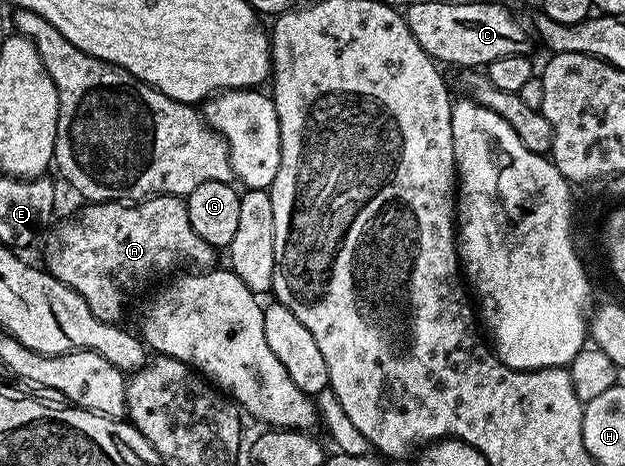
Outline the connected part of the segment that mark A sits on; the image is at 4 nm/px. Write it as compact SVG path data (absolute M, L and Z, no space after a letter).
M158 194L137 201L135 204L122 202L94 202L85 205L85 210L77 218L55 227L56 235L48 246L46 269L62 284L74 288L82 300L90 306L90 312L103 322L119 323L124 309L128 306L128 294L136 294L147 282L160 278L163 274L171 275L179 262L193 262L196 268L208 268L218 254L217 247L206 244L190 224L188 204L183 197L174 194Z

